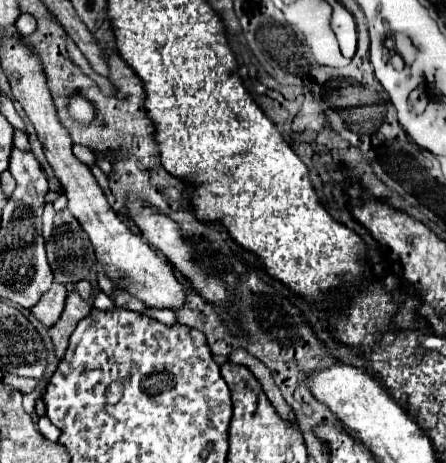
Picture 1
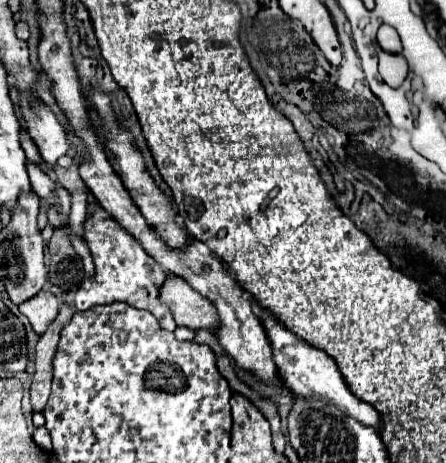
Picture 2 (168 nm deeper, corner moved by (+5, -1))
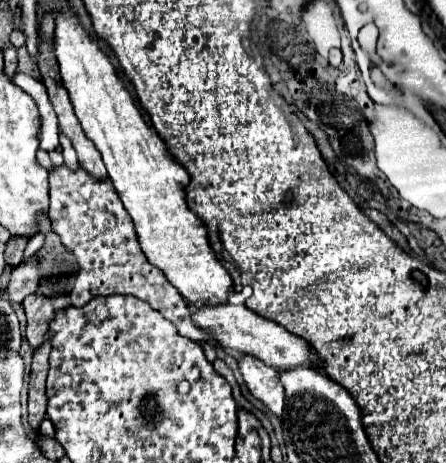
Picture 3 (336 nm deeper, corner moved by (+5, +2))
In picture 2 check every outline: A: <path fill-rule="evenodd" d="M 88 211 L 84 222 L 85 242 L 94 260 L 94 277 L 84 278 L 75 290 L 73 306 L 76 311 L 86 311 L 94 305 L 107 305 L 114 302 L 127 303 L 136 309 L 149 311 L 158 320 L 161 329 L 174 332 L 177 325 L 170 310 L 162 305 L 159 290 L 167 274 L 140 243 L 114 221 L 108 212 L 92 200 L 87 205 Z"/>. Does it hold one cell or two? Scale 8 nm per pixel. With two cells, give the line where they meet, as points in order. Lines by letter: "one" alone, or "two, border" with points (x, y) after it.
A: one

